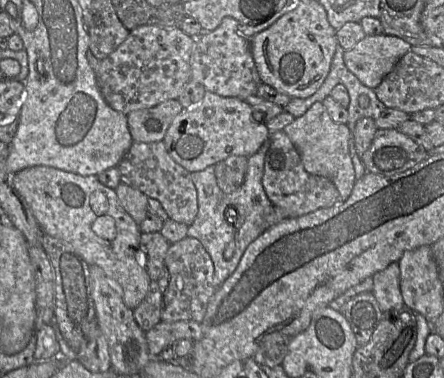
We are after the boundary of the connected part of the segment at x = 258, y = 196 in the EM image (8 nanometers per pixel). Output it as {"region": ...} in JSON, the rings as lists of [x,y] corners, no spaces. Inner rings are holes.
{"region":[[[267,140],[257,153],[248,157],[244,182],[233,192],[225,193],[219,187],[213,165],[191,173],[197,189],[198,213],[194,221],[188,225],[188,236],[199,240],[209,253],[215,268],[215,283],[218,286],[235,271],[248,245],[267,229],[263,216],[265,209],[273,205],[262,185],[264,158],[268,147]],[[232,241],[235,243],[235,252],[232,258],[226,259],[224,250]]]}

